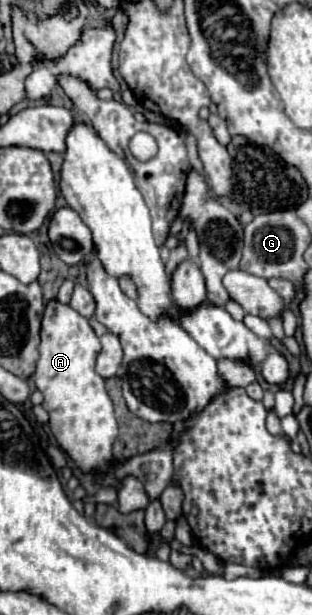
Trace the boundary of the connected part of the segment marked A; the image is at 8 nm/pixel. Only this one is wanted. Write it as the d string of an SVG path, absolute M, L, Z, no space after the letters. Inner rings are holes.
M52 299L46 303L40 325L40 359L34 371L34 385L44 395L42 407L50 415L50 429L58 445L80 465L82 471L104 471L104 485L116 485L112 475L112 443L118 435L114 407L104 379L94 371L100 341L88 319L72 307Z

